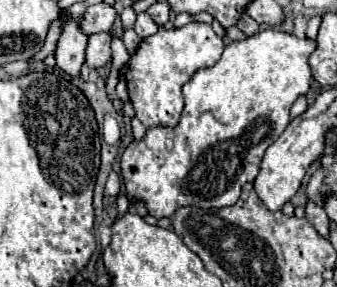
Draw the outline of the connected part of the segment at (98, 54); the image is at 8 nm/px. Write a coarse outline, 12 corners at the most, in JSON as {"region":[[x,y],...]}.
{"region":[[110,33],[88,37],[86,63],[104,67],[110,57]]}

